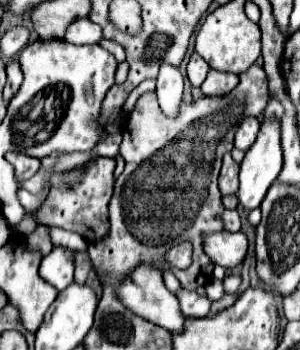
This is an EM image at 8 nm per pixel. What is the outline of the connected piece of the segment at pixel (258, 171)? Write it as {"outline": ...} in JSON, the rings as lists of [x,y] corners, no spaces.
{"outline":[[[262,121],[258,139],[240,165],[240,189],[236,193],[238,205],[242,209],[260,207],[268,187],[274,183],[282,169],[282,149],[280,149],[280,123]]]}

